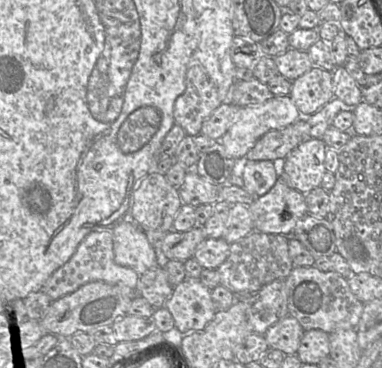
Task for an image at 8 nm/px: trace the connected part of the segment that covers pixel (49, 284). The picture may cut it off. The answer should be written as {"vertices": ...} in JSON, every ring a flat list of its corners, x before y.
{"vertices":[[113,228,98,229,85,237,70,260,47,279,42,290,54,301,74,292,86,283,102,281,123,286,136,293,139,277,140,275,134,269,116,263]]}

